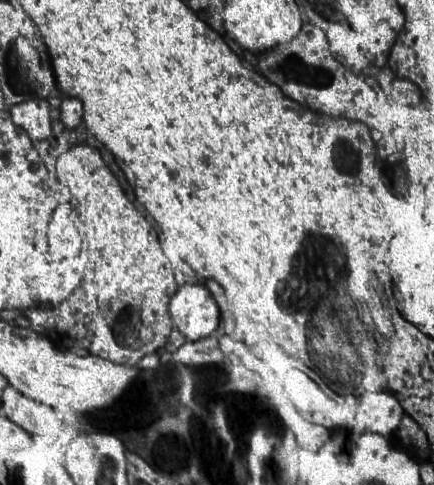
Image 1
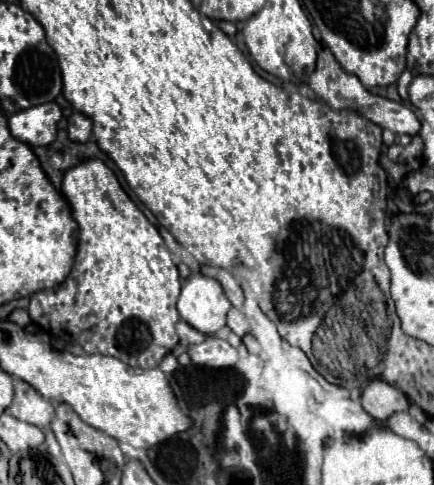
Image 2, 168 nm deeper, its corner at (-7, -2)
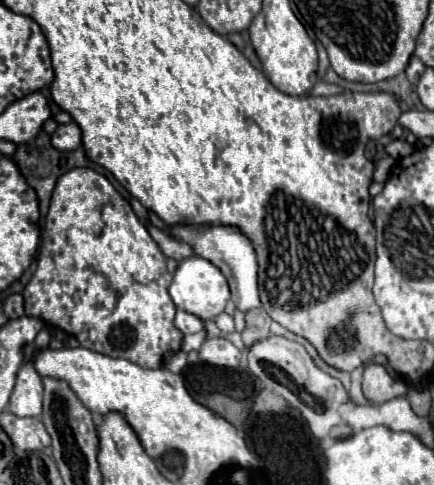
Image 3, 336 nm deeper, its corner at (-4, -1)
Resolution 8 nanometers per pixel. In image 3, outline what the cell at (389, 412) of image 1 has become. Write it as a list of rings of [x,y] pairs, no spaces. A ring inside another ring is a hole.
[[[369,364],[363,372],[363,392],[365,396],[375,402],[383,404],[391,398],[407,394],[407,388],[401,380],[395,380],[385,366],[381,364]]]

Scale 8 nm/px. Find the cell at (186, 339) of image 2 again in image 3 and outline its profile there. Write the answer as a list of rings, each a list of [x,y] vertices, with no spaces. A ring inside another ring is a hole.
[[[177,310],[175,326],[177,326],[183,334],[193,334],[193,332],[203,330],[205,322],[203,322],[201,318],[197,318],[195,314],[189,314],[189,312],[185,312],[185,310]]]

